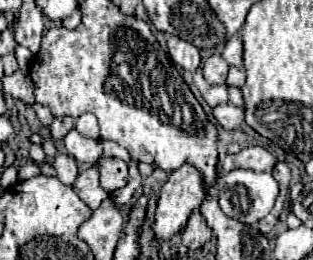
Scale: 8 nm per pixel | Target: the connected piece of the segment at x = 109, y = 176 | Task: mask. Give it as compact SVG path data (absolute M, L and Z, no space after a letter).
M100 159L98 161L100 165L100 185L102 189L106 189L108 193L116 191L116 189L122 189L128 181L130 181L130 175L128 175L128 163L122 161L122 159Z

